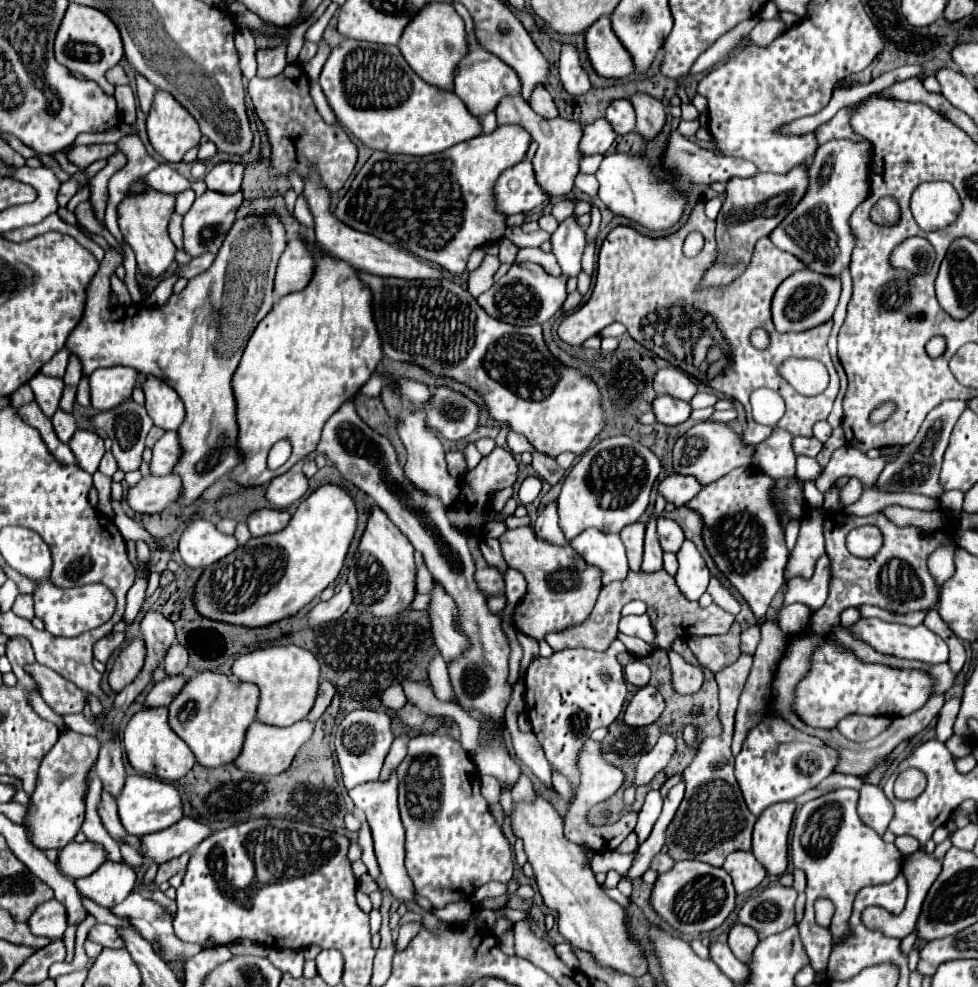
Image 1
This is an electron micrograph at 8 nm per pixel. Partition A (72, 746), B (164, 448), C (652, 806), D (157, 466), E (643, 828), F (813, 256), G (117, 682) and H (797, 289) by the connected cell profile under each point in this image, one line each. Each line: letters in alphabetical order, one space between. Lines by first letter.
A
B D
C E
F
G
H

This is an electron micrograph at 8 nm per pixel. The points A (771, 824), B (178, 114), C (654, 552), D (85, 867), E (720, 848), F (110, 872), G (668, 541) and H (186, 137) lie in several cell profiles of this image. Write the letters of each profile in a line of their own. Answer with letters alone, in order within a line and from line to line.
A
B H
C
D
E
F
G

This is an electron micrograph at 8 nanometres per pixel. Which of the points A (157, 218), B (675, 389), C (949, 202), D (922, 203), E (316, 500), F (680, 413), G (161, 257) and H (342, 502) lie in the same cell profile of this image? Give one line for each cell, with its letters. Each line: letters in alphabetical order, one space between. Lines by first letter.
A G
B
C D
E H
F

